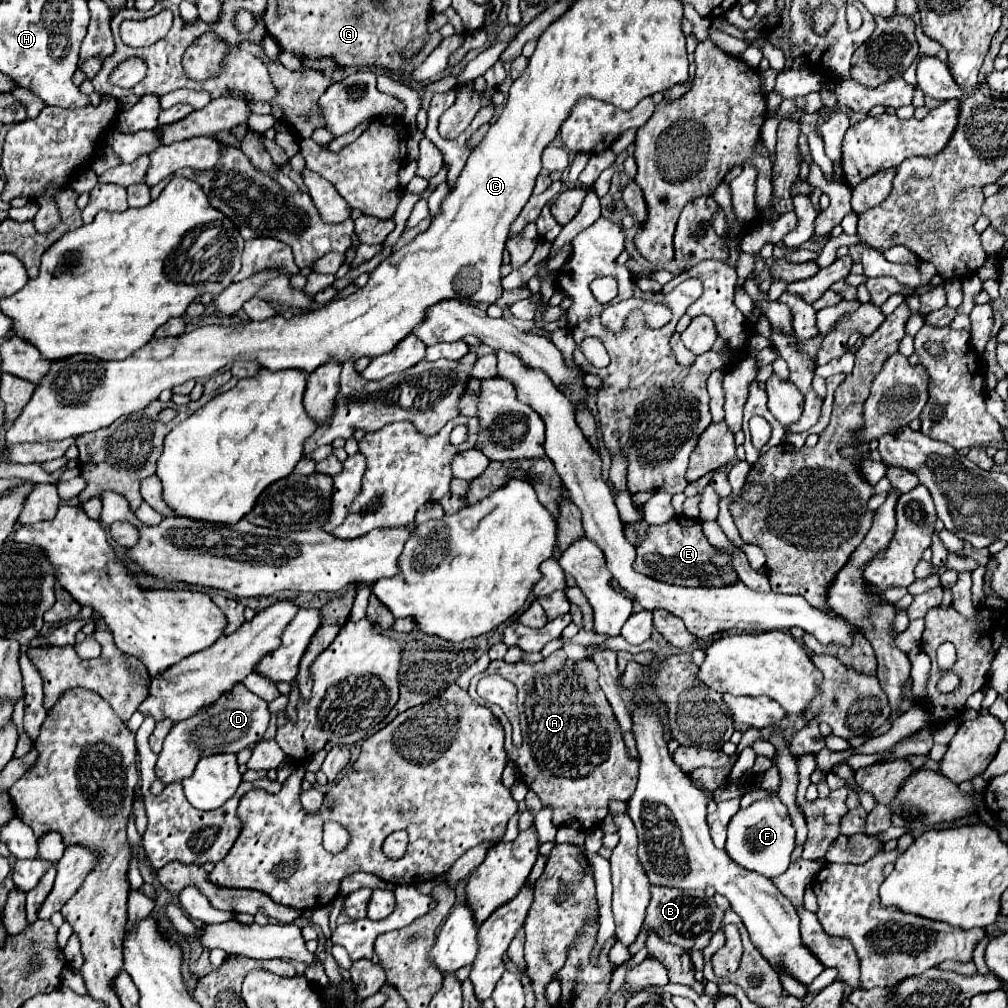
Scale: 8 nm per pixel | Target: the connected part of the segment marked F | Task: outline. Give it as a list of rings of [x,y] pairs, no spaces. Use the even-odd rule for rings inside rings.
[[[770,793],[768,797],[754,801],[750,807],[740,809],[732,817],[732,821],[728,825],[726,851],[740,867],[752,869],[752,871],[772,879],[788,869],[790,853],[796,847],[794,837],[796,837],[796,829],[788,815],[788,807],[784,807],[784,803],[780,803],[776,793]]]

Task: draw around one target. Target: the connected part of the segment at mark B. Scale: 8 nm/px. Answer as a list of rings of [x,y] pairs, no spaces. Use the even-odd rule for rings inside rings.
[[[652,885],[650,893],[652,893],[652,899],[648,905],[646,923],[644,923],[642,935],[636,939],[636,943],[630,945],[632,953],[638,953],[644,947],[648,929],[654,929],[662,939],[666,939],[668,943],[676,943],[682,949],[702,951],[704,947],[708,947],[712,935],[722,927],[724,913],[716,907],[714,899],[710,899],[704,891],[680,891],[680,889],[672,889],[672,887],[654,887]]]

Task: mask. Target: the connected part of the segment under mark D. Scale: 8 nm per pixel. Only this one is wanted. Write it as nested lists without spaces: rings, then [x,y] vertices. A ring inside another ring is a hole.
[[[242,683],[234,685],[232,691],[224,693],[210,709],[202,715],[194,715],[186,721],[176,723],[164,739],[164,747],[156,761],[156,777],[170,785],[174,781],[182,781],[192,775],[196,763],[206,755],[218,753],[238,753],[240,749],[256,743],[262,739],[264,731],[268,729],[268,703],[248,691]]]

